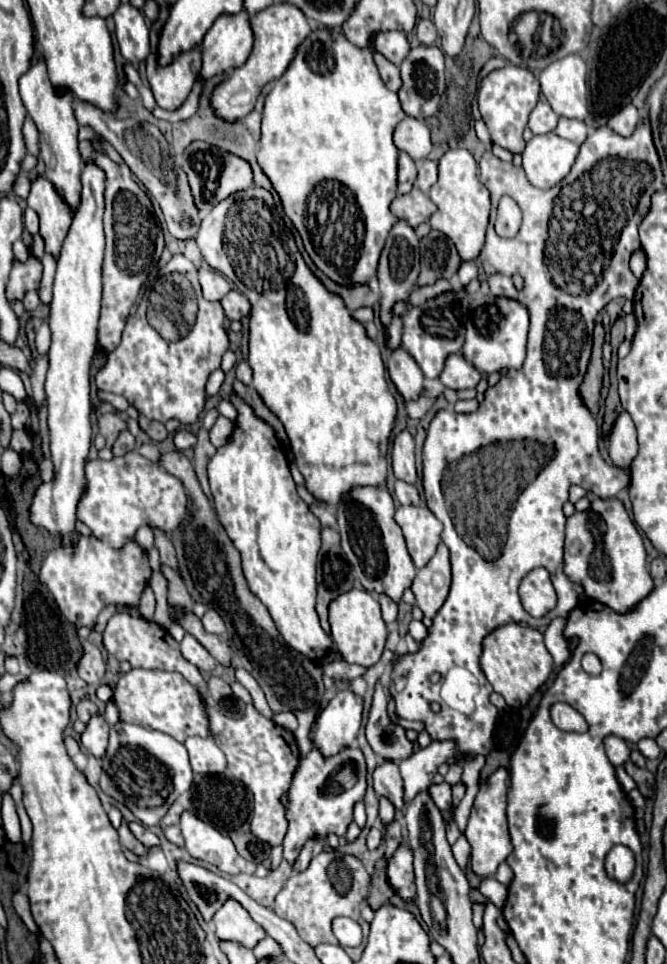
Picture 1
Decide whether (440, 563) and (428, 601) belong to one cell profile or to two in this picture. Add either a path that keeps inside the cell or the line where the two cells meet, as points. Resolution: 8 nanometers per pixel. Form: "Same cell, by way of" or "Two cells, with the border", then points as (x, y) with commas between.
Same cell, by way of (446, 578)

